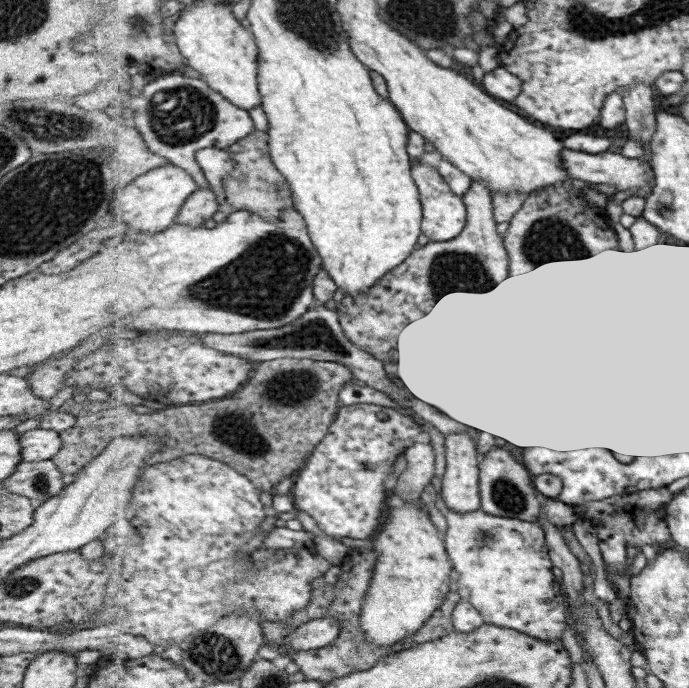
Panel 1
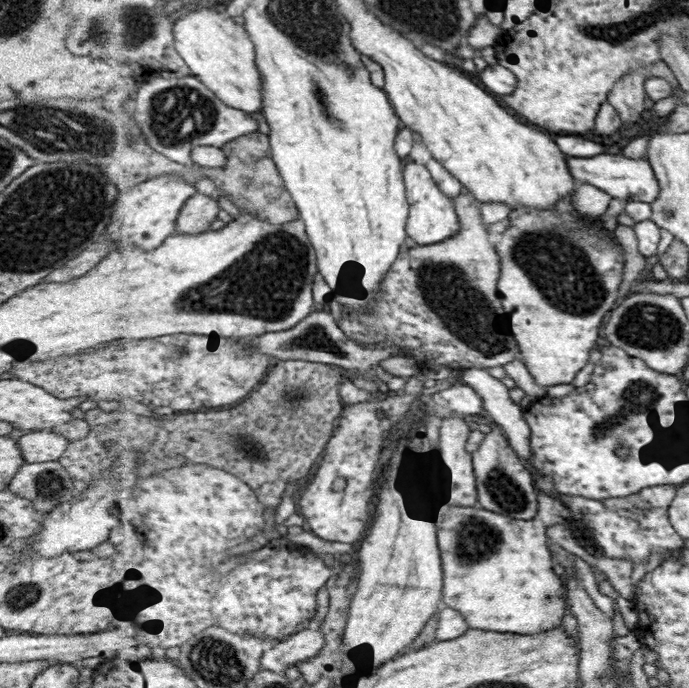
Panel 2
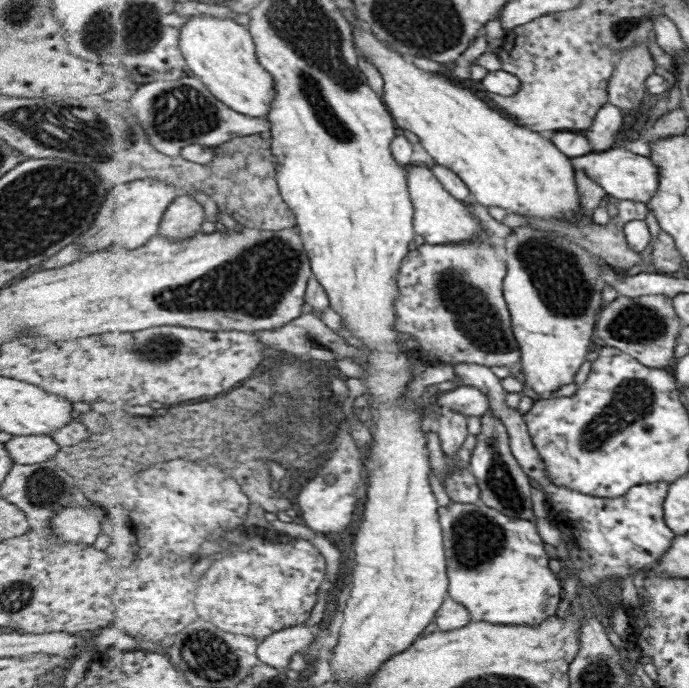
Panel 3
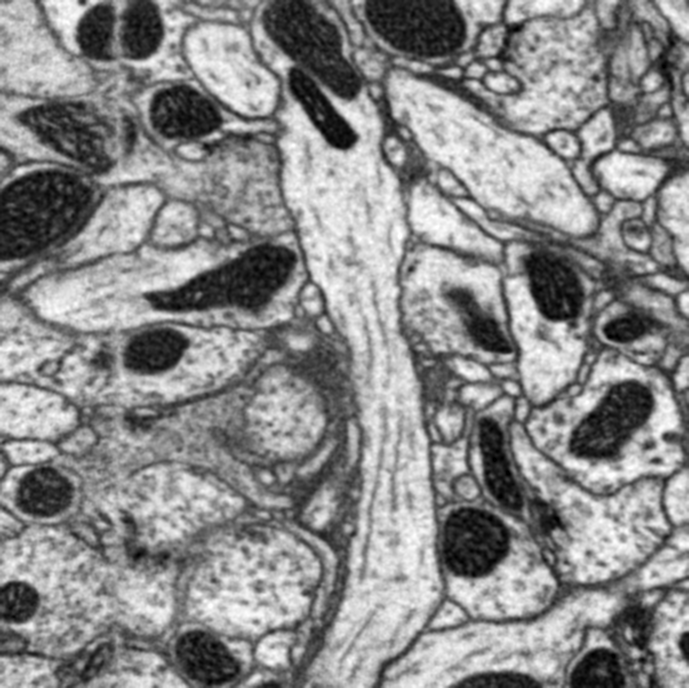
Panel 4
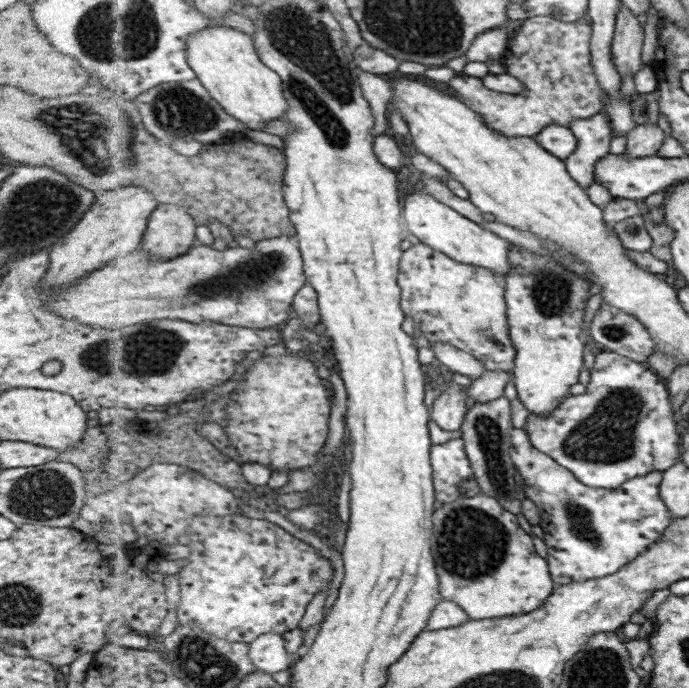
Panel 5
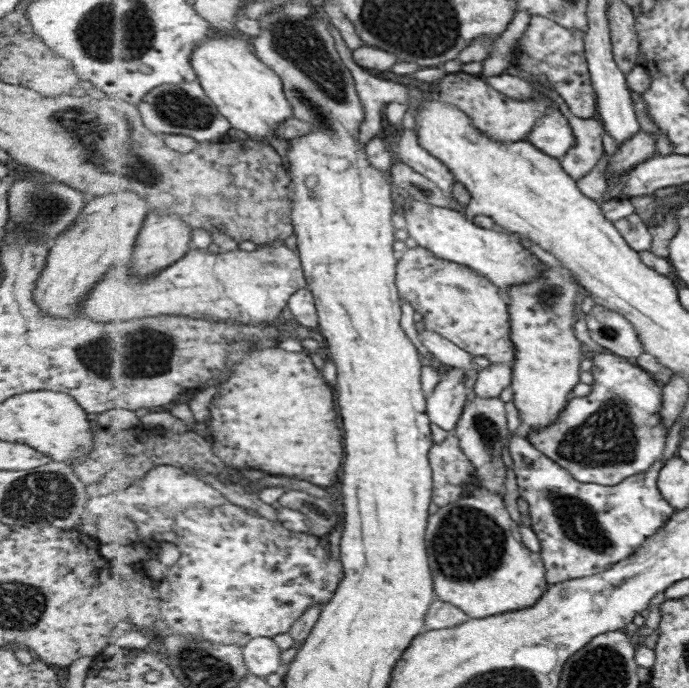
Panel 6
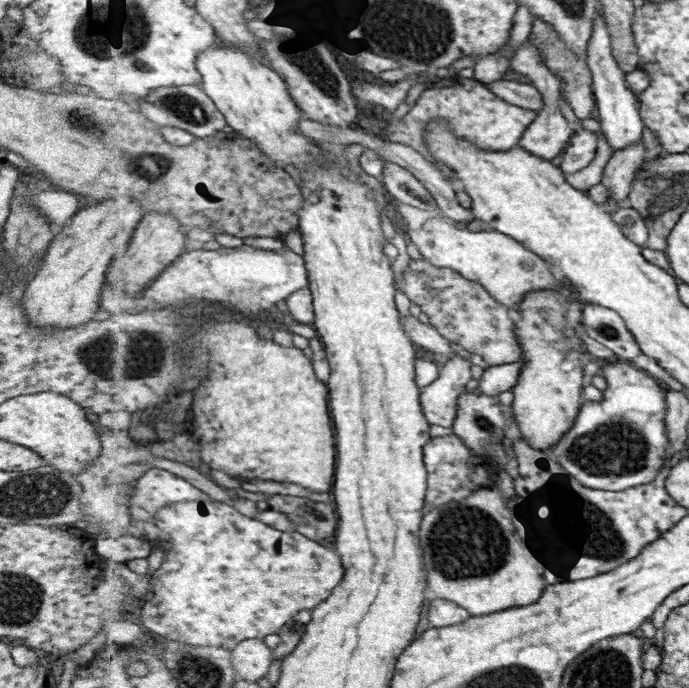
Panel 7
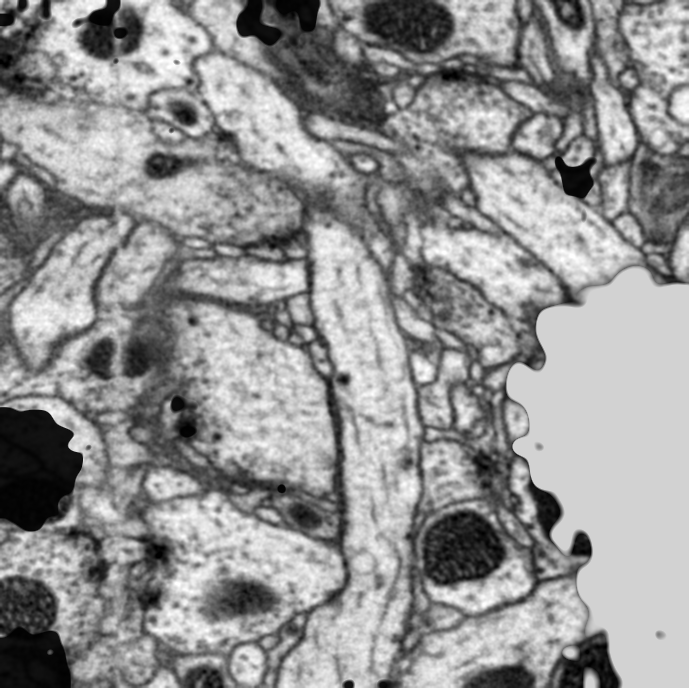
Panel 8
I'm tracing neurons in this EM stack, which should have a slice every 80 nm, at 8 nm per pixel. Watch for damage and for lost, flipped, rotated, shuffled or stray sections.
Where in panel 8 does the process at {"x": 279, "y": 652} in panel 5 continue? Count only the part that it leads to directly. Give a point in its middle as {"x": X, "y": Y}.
{"x": 249, "y": 664}

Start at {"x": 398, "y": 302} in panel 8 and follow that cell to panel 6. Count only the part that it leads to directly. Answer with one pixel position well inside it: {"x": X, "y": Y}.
{"x": 446, "y": 352}

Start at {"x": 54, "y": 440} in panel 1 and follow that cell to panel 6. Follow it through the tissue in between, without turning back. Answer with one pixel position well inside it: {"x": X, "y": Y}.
{"x": 3, "y": 456}

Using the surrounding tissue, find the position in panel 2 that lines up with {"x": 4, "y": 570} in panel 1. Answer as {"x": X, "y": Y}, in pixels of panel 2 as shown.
{"x": 10, "y": 574}

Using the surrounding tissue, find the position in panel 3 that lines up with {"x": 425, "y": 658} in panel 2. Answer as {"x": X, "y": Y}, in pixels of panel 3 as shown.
{"x": 434, "y": 648}

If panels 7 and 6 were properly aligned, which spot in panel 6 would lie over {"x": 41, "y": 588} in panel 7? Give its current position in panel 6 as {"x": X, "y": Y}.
{"x": 48, "y": 596}

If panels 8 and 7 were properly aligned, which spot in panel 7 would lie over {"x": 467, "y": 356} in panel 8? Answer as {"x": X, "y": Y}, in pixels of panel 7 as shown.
{"x": 468, "y": 357}

